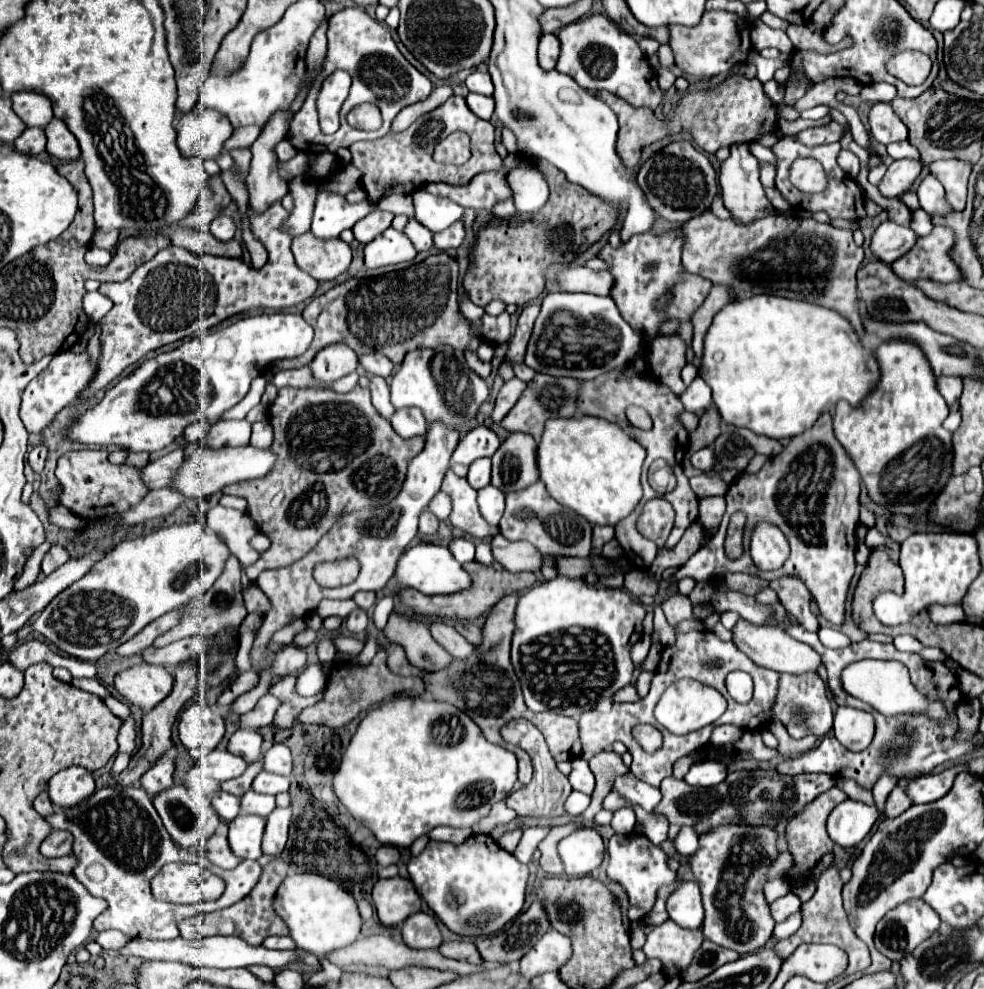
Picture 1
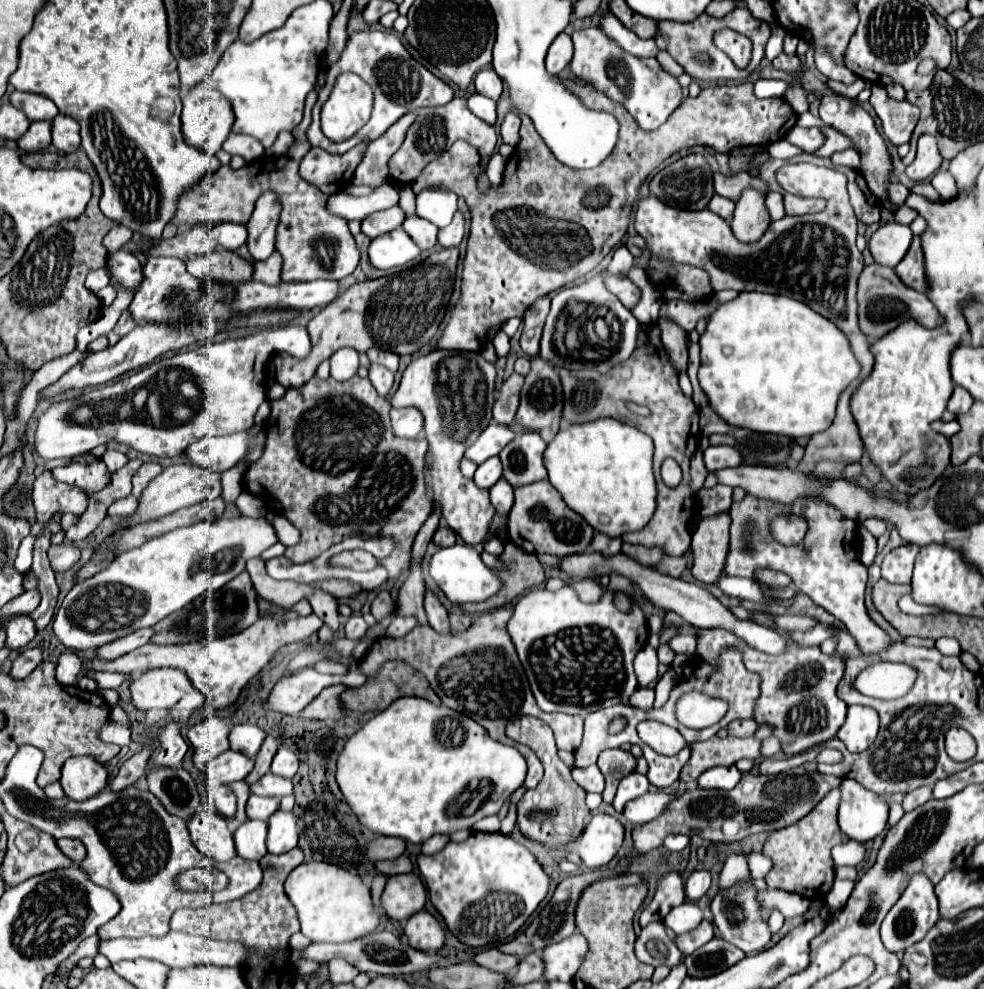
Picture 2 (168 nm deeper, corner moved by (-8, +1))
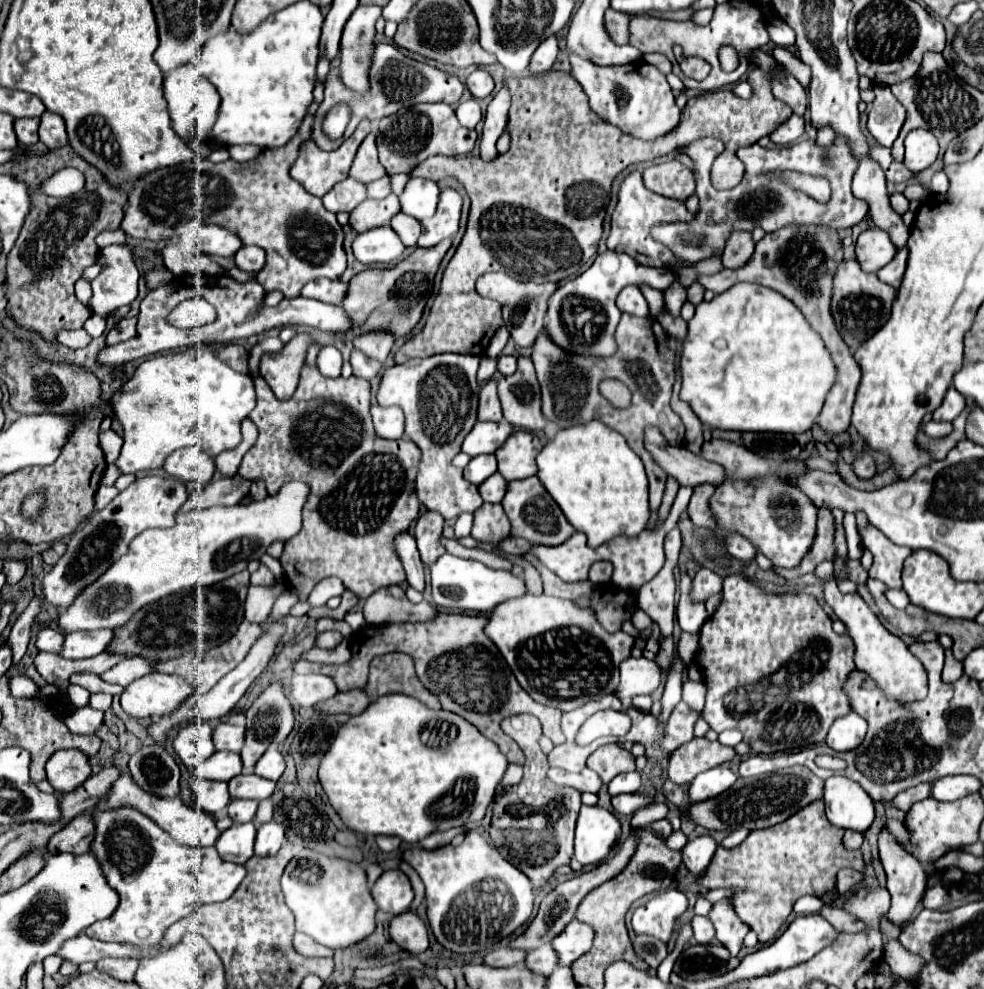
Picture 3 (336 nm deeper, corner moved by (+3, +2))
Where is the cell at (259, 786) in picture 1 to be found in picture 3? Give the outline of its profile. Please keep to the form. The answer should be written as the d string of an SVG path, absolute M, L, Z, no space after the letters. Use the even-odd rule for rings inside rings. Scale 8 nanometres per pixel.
M237 775L237 779L229 781L229 793L233 799L267 799L273 795L275 781L261 779L257 775Z

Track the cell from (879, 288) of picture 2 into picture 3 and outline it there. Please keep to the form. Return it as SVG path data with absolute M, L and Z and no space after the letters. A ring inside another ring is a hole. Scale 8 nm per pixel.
M855 259L839 263L833 277L831 315L837 325L837 331L841 333L851 353L855 353L863 341L867 341L877 329L885 325L885 321L891 315L891 303L895 299L895 293L897 291L891 285L881 283L875 273L863 273Z

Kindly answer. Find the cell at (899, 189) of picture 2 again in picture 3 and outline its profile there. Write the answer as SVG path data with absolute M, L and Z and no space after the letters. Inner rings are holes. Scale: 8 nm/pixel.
M893 193L893 195L891 195L891 207L893 207L899 215L903 215L903 213L907 213L907 209L909 209L909 201L905 199L903 193Z

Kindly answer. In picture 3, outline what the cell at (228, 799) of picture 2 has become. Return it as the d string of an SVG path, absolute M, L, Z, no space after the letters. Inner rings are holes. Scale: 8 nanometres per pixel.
M193 777L189 781L189 785L191 785L201 809L211 815L219 815L231 799L229 791L227 791L227 783L223 783L223 781L209 781L209 779Z

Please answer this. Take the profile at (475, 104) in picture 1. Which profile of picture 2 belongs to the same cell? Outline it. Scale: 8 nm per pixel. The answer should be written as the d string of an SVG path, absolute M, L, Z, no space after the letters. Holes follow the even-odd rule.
M472 94L468 98L468 108L484 122L488 122L488 124L496 122L496 102L494 100L490 100L482 94Z

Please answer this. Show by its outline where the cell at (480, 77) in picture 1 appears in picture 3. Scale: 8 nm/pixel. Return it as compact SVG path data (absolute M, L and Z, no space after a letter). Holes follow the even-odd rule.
M475 69L475 71L467 77L465 85L467 85L467 89L471 91L473 97L485 99L485 97L489 97L491 91L493 91L493 77L491 77L485 69Z

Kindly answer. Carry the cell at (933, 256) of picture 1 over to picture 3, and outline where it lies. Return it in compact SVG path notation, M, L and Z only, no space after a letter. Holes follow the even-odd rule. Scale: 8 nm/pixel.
M907 247L899 249L897 255L889 261L889 265L885 265L885 267L877 273L877 277L879 277L883 283L887 283L887 285L899 289L901 279L903 279L903 273L905 273L905 267L907 267L907 253L909 253Z

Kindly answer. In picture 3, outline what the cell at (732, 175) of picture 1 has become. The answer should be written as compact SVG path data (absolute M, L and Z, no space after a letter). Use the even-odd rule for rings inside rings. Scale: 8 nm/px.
M743 231L733 233L727 241L723 257L721 257L723 267L727 267L727 269L743 267L749 261L749 257L753 255L753 249L755 249L755 243L751 239L751 233L743 233Z

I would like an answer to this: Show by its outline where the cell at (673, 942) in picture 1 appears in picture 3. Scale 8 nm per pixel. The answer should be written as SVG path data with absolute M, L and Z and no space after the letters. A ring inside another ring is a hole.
M695 917L695 939L703 945L715 941L715 927L707 917Z

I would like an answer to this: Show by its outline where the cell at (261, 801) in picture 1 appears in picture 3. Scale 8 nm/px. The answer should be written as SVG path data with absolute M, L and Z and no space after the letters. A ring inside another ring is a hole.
M233 799L227 807L229 817L233 823L247 823L255 817L257 811L257 801L247 801L247 799Z

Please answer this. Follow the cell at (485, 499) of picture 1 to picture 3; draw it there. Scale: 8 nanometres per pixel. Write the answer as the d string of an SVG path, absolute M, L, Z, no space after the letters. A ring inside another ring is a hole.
M495 473L493 477L485 479L485 483L479 485L479 493L483 501L489 501L489 503L501 503L501 499L505 497L505 491L507 491L507 481L503 479L501 473Z

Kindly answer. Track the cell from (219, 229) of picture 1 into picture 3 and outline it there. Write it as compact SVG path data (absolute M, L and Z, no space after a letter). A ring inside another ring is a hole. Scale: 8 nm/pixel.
M203 227L197 237L197 247L205 255L231 257L243 247L243 243L237 235L225 231L223 227Z

